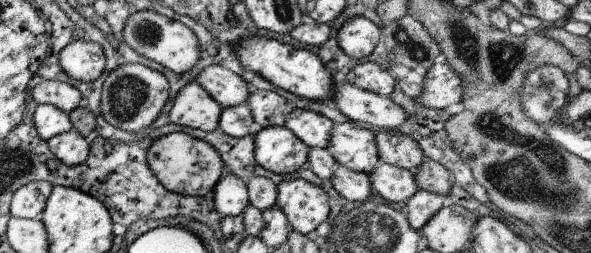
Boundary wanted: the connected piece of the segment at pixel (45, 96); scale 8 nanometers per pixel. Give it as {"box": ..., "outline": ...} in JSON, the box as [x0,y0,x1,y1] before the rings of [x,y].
{"box":[32,81,80,114],"outline":[[[42,81],[32,89],[37,105],[54,105],[70,114],[80,104],[80,91],[64,81]]]}

